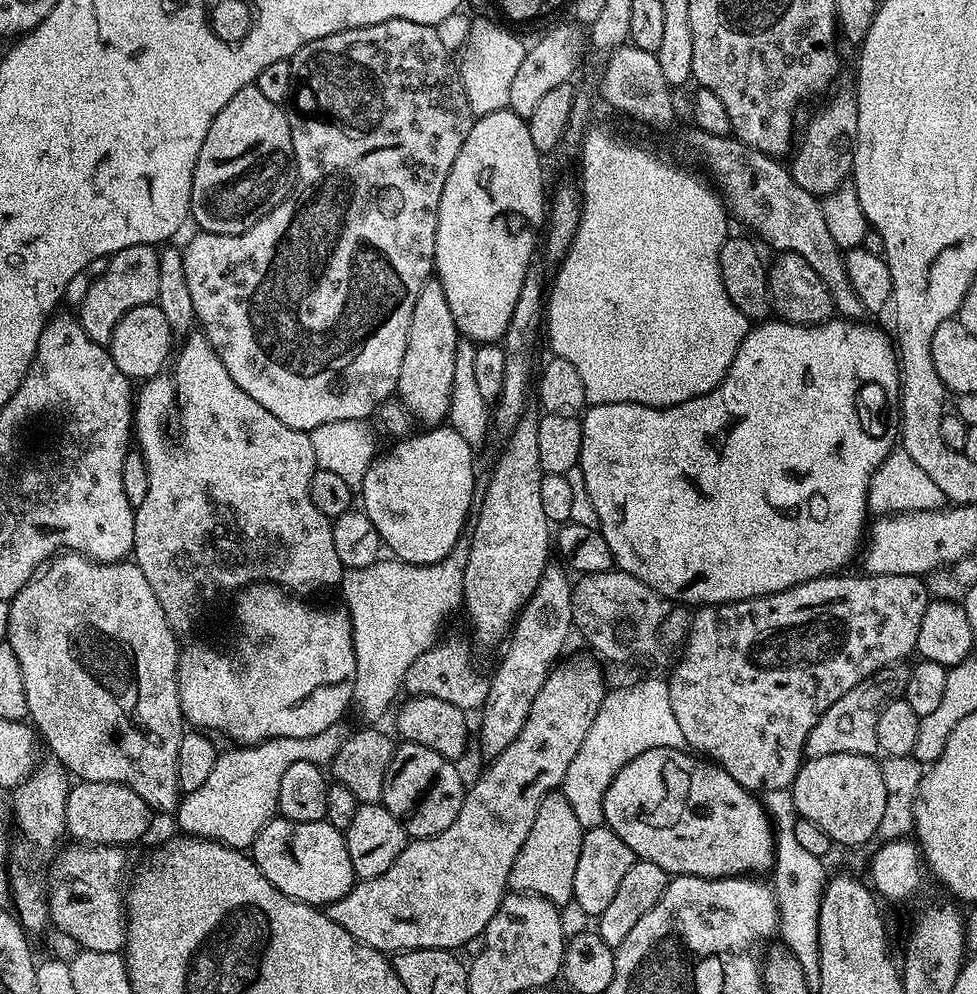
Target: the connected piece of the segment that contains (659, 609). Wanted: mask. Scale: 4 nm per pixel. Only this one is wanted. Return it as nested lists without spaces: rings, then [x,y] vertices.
[[[613,570],[581,575],[572,586],[572,622],[575,631],[584,635],[585,642],[597,652],[597,657],[605,656],[616,664],[624,664],[627,660],[666,659],[668,651],[688,635],[690,616],[684,612],[687,611],[683,607],[674,606],[673,601],[665,600],[650,586],[646,586],[646,582],[634,578],[634,574],[629,572]]]

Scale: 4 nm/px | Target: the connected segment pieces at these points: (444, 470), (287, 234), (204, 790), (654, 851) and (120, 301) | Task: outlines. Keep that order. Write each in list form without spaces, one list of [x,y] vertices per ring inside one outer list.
[[[432,426],[421,436],[409,434],[403,438],[397,439],[396,444],[389,452],[381,451],[373,460],[370,470],[366,470],[366,478],[362,482],[362,486],[358,490],[358,496],[364,499],[362,510],[370,518],[370,522],[374,522],[374,530],[378,530],[380,535],[380,543],[385,549],[388,548],[393,557],[412,564],[434,564],[440,560],[447,558],[451,552],[455,550],[455,544],[458,542],[460,535],[463,534],[464,524],[467,521],[469,513],[473,511],[474,500],[472,504],[472,495],[476,492],[476,468],[472,465],[472,456],[474,450],[466,442],[466,438],[462,438],[462,434],[458,434],[458,430],[454,430],[451,426]]]
[[[394,18],[394,19],[393,19],[393,20],[387,20],[387,21],[386,21],[386,22],[378,22],[378,23],[377,23],[377,24],[367,24],[367,25],[366,25],[366,26],[362,26],[362,27],[361,27],[361,28],[347,28],[347,29],[346,29],[346,30],[342,30],[342,31],[341,31],[341,32],[335,32],[335,33],[334,33],[334,34],[330,34],[330,35],[329,35],[329,36],[327,36],[327,37],[326,37],[326,38],[318,38],[318,39],[317,39],[317,40],[311,40],[311,42],[309,42],[309,44],[304,44],[304,45],[302,45],[302,47],[300,47],[300,48],[299,48],[299,49],[298,49],[298,50],[297,50],[297,52],[295,52],[295,53],[294,53],[294,54],[293,54],[293,56],[292,56],[292,58],[291,58],[291,61],[290,61],[290,63],[291,63],[291,65],[292,65],[292,95],[291,95],[291,97],[290,97],[290,99],[289,99],[289,100],[288,100],[288,101],[287,101],[287,104],[286,104],[286,111],[287,111],[287,114],[288,114],[288,125],[289,125],[289,126],[290,126],[290,134],[291,134],[291,135],[292,135],[292,149],[293,149],[293,150],[294,150],[294,158],[295,158],[295,159],[296,159],[296,183],[295,183],[295,184],[293,184],[293,185],[292,185],[292,192],[291,192],[291,194],[290,194],[290,195],[289,195],[289,196],[287,196],[287,198],[285,198],[285,199],[284,199],[284,200],[283,200],[283,202],[282,202],[282,203],[281,203],[281,204],[279,204],[279,205],[278,205],[278,206],[274,206],[274,210],[270,210],[270,214],[266,214],[266,215],[265,215],[265,216],[264,216],[264,217],[263,217],[263,218],[261,218],[261,220],[260,220],[260,221],[258,221],[258,223],[257,223],[257,224],[255,224],[255,225],[254,225],[254,226],[250,226],[250,227],[249,227],[249,228],[248,228],[248,229],[246,229],[246,230],[245,230],[245,232],[243,232],[243,233],[242,233],[242,234],[214,234],[214,233],[213,233],[213,232],[201,232],[201,231],[197,231],[197,232],[196,232],[196,233],[195,233],[195,235],[196,235],[196,237],[194,237],[194,238],[193,238],[193,240],[192,240],[192,241],[190,241],[190,242],[189,242],[189,244],[188,244],[188,245],[186,245],[186,246],[185,246],[185,245],[183,245],[183,248],[182,248],[182,251],[183,251],[183,254],[184,254],[184,265],[185,265],[185,266],[186,266],[186,283],[187,283],[187,284],[189,284],[189,285],[190,285],[190,299],[192,299],[192,300],[193,300],[193,301],[194,301],[194,314],[195,314],[195,315],[196,315],[196,322],[197,322],[197,323],[198,323],[198,328],[199,328],[199,331],[201,331],[201,332],[203,332],[203,333],[204,333],[204,337],[206,337],[206,338],[207,338],[207,339],[208,339],[208,341],[209,341],[209,342],[210,342],[210,346],[214,346],[214,350],[215,350],[215,351],[216,351],[216,353],[217,353],[217,354],[218,354],[218,358],[222,358],[222,366],[226,366],[226,370],[230,370],[230,378],[234,378],[234,382],[238,382],[238,386],[239,386],[239,387],[240,387],[240,388],[241,388],[241,389],[242,389],[242,390],[246,390],[246,394],[250,394],[250,398],[254,398],[254,402],[259,402],[259,404],[261,404],[261,406],[266,406],[266,410],[270,410],[270,414],[274,414],[274,418],[279,418],[279,419],[280,419],[280,421],[281,421],[281,422],[286,422],[286,426],[290,426],[290,427],[291,427],[291,428],[293,428],[293,429],[294,429],[294,430],[302,430],[302,431],[303,431],[303,432],[306,432],[306,433],[309,433],[309,434],[311,434],[311,432],[312,432],[312,431],[314,431],[314,429],[315,429],[315,428],[317,428],[317,427],[318,427],[318,426],[326,426],[326,422],[342,422],[342,421],[343,421],[343,420],[363,420],[363,421],[367,421],[367,420],[368,420],[368,419],[369,419],[369,417],[368,417],[368,415],[370,415],[370,414],[371,414],[371,412],[372,412],[372,415],[373,415],[373,413],[375,413],[375,412],[376,412],[376,411],[377,411],[377,409],[379,409],[379,407],[380,407],[380,405],[381,405],[381,404],[383,404],[383,403],[384,403],[384,401],[385,401],[385,400],[387,400],[387,399],[389,399],[389,397],[391,397],[391,396],[392,396],[392,395],[393,395],[393,393],[395,393],[395,392],[396,392],[396,383],[397,383],[397,382],[398,382],[398,370],[402,370],[402,354],[406,354],[406,334],[407,334],[407,333],[408,333],[408,331],[409,331],[409,330],[410,330],[410,314],[414,314],[414,302],[418,302],[418,290],[422,290],[422,286],[423,286],[423,285],[424,285],[424,283],[426,283],[426,281],[428,281],[428,279],[429,279],[429,278],[430,278],[430,277],[431,277],[431,276],[432,276],[432,275],[433,275],[433,272],[434,272],[434,265],[435,265],[435,263],[436,263],[436,235],[437,235],[437,234],[438,234],[438,202],[442,202],[442,186],[446,186],[446,178],[447,178],[447,176],[448,176],[448,175],[449,175],[449,174],[450,174],[450,166],[454,166],[454,158],[458,158],[458,150],[462,150],[462,142],[466,142],[466,134],[470,134],[470,130],[471,130],[471,129],[472,129],[472,122],[473,122],[473,119],[474,119],[474,117],[473,117],[473,115],[472,115],[472,112],[471,112],[471,108],[470,108],[470,102],[468,102],[468,101],[467,101],[467,96],[466,96],[466,90],[464,90],[464,89],[463,89],[463,83],[462,83],[462,82],[461,82],[461,80],[460,80],[460,75],[459,75],[459,73],[458,73],[458,72],[457,72],[457,67],[458,67],[458,64],[457,64],[457,61],[456,61],[456,60],[455,60],[455,59],[454,59],[454,56],[453,56],[453,53],[451,53],[451,52],[448,52],[448,50],[447,50],[447,49],[446,49],[446,48],[445,48],[445,46],[442,46],[442,43],[441,43],[441,39],[440,39],[440,38],[438,38],[438,34],[437,34],[437,33],[436,33],[436,29],[435,29],[435,27],[433,27],[433,25],[430,25],[430,24],[423,24],[423,23],[422,23],[422,22],[410,22],[410,21],[409,21],[409,20],[403,20],[403,19],[402,19],[402,18]]]
[[[343,723],[322,730],[322,734],[314,734],[310,738],[270,738],[255,746],[232,746],[229,752],[221,751],[214,762],[214,771],[206,783],[198,790],[187,793],[180,801],[180,807],[174,813],[176,824],[181,833],[190,836],[201,836],[203,840],[217,840],[231,848],[251,849],[256,836],[265,824],[278,812],[278,785],[282,782],[282,774],[290,770],[294,762],[310,762],[327,765],[338,754],[342,742],[350,734]]]
[[[655,748],[626,762],[606,790],[604,824],[630,846],[637,858],[662,866],[672,876],[722,878],[764,874],[773,865],[773,825],[763,803],[738,786],[726,770],[688,750]]]
[[[153,245],[126,246],[108,257],[106,274],[91,281],[85,297],[78,308],[84,312],[84,321],[80,324],[113,324],[118,326],[116,316],[123,318],[130,310],[146,306],[155,301],[158,294],[158,258],[159,251]]]

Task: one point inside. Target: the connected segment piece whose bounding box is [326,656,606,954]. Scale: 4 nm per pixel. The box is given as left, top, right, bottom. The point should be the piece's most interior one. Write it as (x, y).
(441, 892)

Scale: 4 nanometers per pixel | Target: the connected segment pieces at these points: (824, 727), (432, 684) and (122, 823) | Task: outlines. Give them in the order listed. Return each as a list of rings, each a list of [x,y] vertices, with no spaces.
[[[904,666],[883,668],[880,672],[870,674],[854,690],[846,690],[820,721],[810,730],[810,738],[806,738],[805,757],[822,758],[826,754],[862,754],[875,757],[880,752],[878,746],[878,718],[882,718],[882,710],[892,700],[901,699],[906,690],[909,669]]]
[[[452,636],[449,640],[441,639],[415,659],[406,672],[403,691],[408,692],[409,697],[442,698],[442,702],[450,702],[450,706],[458,706],[465,714],[472,714],[472,711],[483,709],[488,697],[488,681],[489,677],[483,676],[472,661],[471,646],[462,637]]]
[[[81,780],[68,789],[64,827],[73,841],[93,846],[129,846],[148,832],[154,813],[134,790],[118,782]]]

